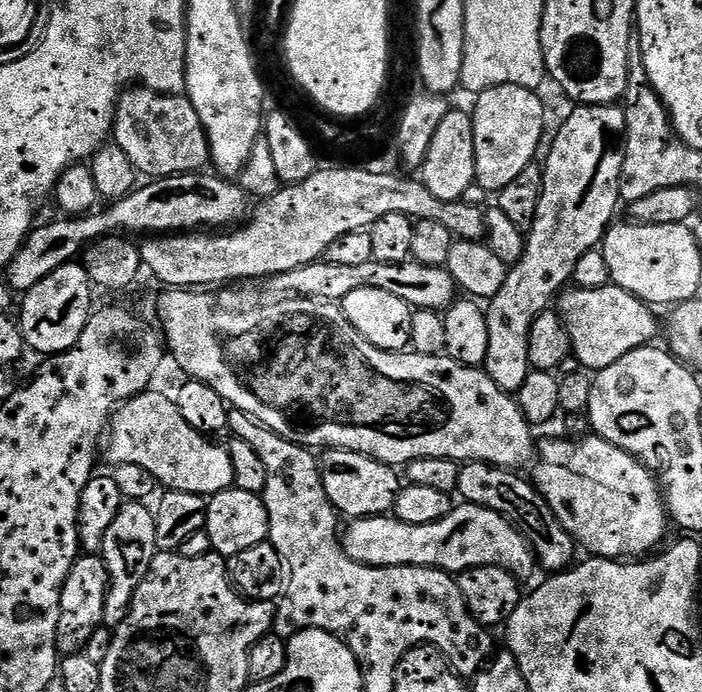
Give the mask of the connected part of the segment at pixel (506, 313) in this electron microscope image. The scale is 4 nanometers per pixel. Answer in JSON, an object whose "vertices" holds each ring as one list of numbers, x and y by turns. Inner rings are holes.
{"vertices":[[581,104,573,109,573,112,565,118,564,125,557,130,548,157,542,160,544,170,542,198,538,202,536,216,526,232,524,256,517,264,509,267,502,290,498,290,498,294,494,294,487,301,488,306,486,305,489,349,486,350,482,368,503,392,509,394,515,394,520,389,532,368,530,326,534,326,534,318,549,311,557,297,565,291,574,274,574,266,578,266,578,258,582,258,582,254,586,254,603,241,605,232,613,223,612,215,616,212,616,204,621,203,620,175,626,134,626,114,623,107,616,104]]}

